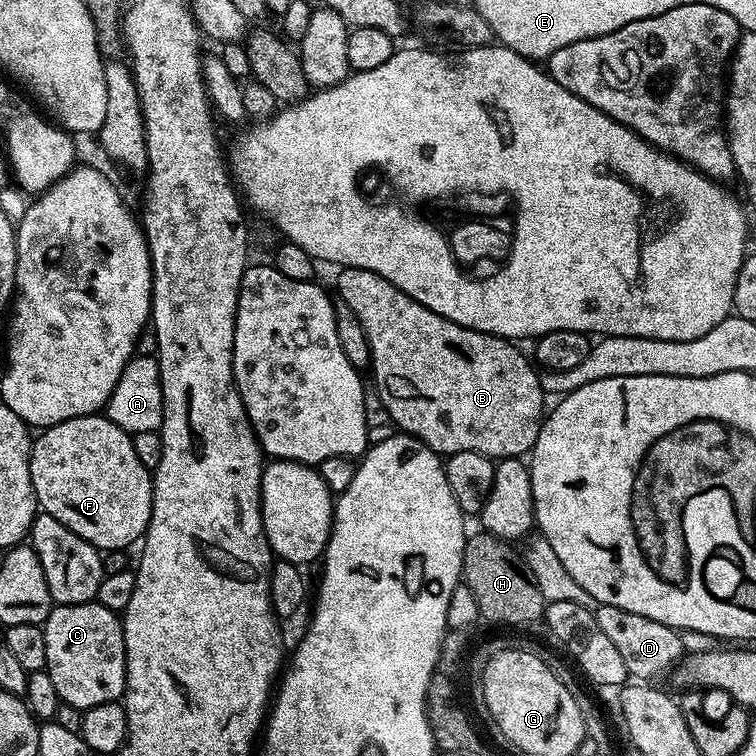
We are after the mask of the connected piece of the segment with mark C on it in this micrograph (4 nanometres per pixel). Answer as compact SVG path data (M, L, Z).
M95 602L56 604L42 627L46 638L46 670L63 703L83 710L123 697L128 667L124 657L124 626L117 613Z

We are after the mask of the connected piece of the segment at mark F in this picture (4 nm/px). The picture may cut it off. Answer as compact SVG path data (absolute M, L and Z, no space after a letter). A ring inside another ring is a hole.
M97 414L94 416L79 416L70 418L66 422L58 422L54 426L43 429L32 441L32 461L30 462L30 474L32 475L32 485L36 495L36 503L45 513L53 515L54 518L62 522L62 525L69 527L74 534L78 534L86 542L99 550L128 550L131 544L141 539L148 530L148 523L152 517L152 485L154 483L153 473L142 462L138 462L138 454L134 454L132 436L123 432L113 420L107 415Z

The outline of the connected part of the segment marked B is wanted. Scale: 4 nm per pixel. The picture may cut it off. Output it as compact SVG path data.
M340 268L337 273L335 295L346 301L362 324L369 342L370 373L376 379L376 392L401 433L418 437L445 457L455 452L477 452L489 458L520 458L531 453L546 412L546 393L540 384L541 373L529 357L528 361L516 352L513 341L450 322L450 318L434 314L434 310L414 302L414 298L370 270Z

